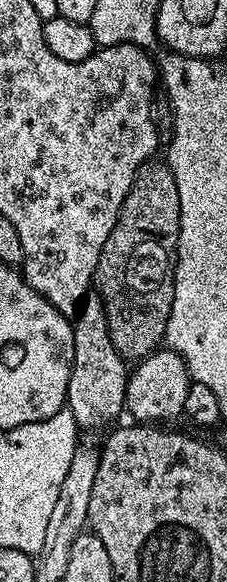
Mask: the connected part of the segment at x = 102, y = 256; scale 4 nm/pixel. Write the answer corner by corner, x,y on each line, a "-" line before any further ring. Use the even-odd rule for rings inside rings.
151,158
137,171
127,198
123,198
119,218
99,254
95,277
95,292
105,307
111,342
126,362
140,362
162,347
173,301
173,269
177,263
180,225
179,186
175,186
175,174
171,174
168,163
161,161
160,164
157,158

